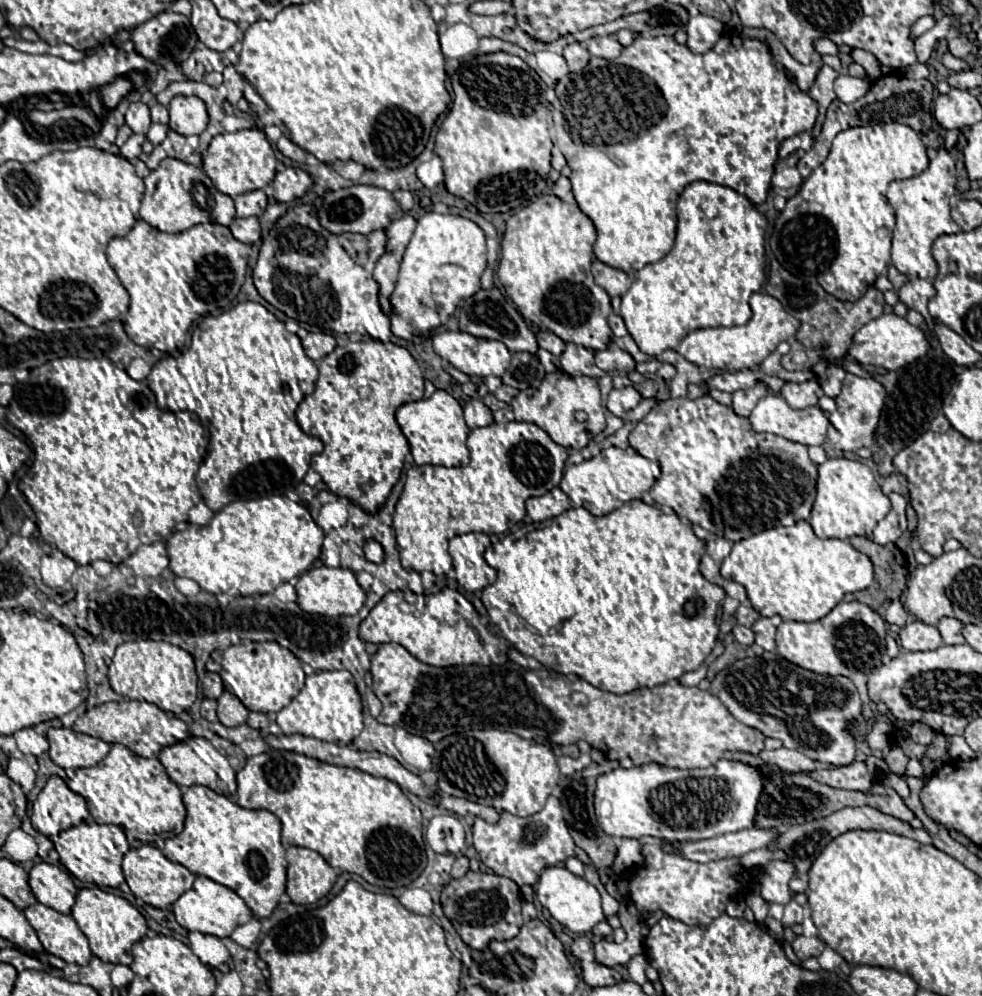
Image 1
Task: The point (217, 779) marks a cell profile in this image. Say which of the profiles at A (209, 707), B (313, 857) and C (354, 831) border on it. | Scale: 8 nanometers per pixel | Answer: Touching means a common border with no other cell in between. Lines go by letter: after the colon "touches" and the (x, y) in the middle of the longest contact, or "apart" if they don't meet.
A: apart
B: apart
C: touches (236, 785)

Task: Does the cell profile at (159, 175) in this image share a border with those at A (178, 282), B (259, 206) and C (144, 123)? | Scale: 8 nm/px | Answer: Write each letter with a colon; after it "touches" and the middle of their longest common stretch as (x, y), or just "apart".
A: touches (181, 231)
B: touches (234, 206)
C: apart

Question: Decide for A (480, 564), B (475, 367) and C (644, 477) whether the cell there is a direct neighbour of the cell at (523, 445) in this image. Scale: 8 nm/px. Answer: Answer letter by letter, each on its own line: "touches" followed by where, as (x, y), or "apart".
A: touches (450, 555)
B: apart
C: touches (562, 476)

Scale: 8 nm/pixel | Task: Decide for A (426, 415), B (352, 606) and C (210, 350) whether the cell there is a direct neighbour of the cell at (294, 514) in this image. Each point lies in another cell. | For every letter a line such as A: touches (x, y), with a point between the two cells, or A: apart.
A: apart
B: touches (305, 571)
C: touches (250, 499)

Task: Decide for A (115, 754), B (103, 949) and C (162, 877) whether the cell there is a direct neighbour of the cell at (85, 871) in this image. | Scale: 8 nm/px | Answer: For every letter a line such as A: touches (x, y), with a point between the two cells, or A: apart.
A: touches (112, 824)
B: touches (100, 887)
C: touches (121, 865)

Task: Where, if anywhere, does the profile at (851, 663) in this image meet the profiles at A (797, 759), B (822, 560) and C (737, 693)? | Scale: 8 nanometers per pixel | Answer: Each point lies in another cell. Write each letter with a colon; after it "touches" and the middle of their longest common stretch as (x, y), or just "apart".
A: apart
B: touches (816, 619)
C: touches (811, 670)

